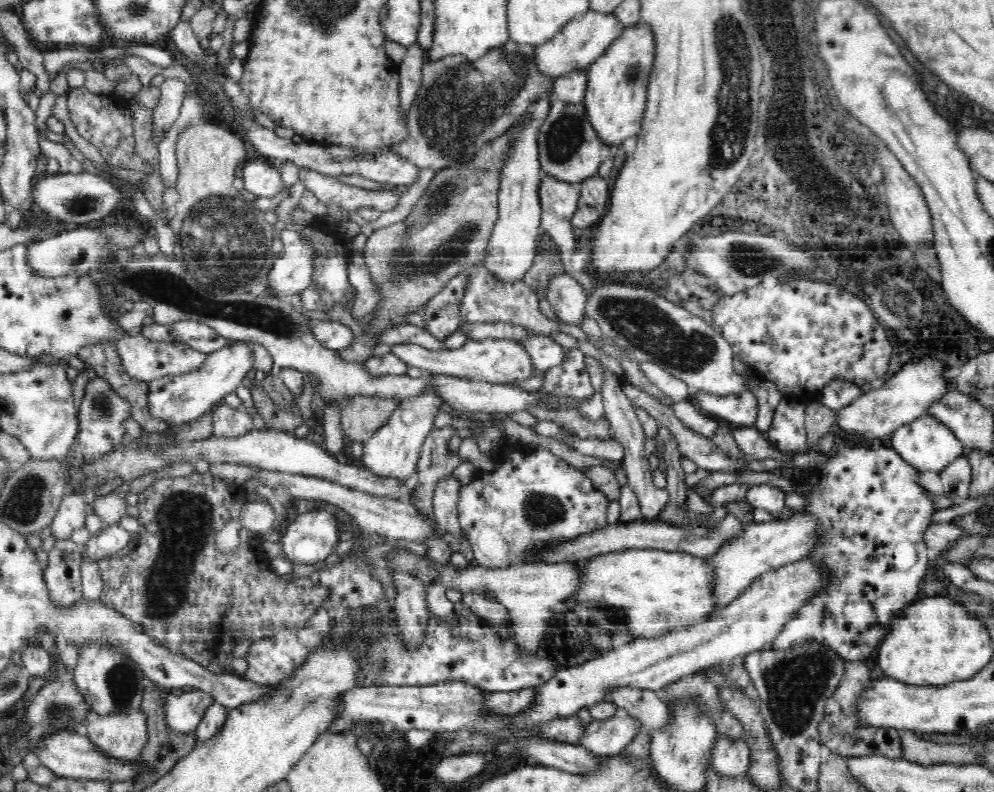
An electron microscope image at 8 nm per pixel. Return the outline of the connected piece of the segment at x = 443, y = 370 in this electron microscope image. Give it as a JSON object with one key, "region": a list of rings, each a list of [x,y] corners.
{"region":[[[487,338],[481,341],[470,339],[462,348],[443,350],[429,350],[412,343],[393,345],[392,353],[407,362],[409,366],[420,368],[424,373],[446,374],[490,384],[504,384],[522,382],[526,378],[533,377],[536,372],[536,367],[526,349],[520,343],[507,339]]]}

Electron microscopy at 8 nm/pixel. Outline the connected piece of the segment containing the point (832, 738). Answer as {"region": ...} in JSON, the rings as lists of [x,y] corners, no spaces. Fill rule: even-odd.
{"region":[[[873,662],[862,663],[852,666],[848,670],[847,678],[838,685],[836,692],[826,702],[824,718],[818,726],[818,742],[821,746],[832,751],[836,755],[852,757],[881,756],[887,759],[898,758],[902,754],[900,735],[903,732],[888,731],[886,727],[859,726],[855,716],[855,700],[863,691],[865,684],[870,680],[870,675],[876,672]]]}

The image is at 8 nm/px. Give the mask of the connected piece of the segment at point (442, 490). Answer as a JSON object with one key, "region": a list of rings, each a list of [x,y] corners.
{"region":[[[446,476],[444,480],[440,480],[436,484],[434,490],[433,516],[437,520],[440,528],[444,528],[447,532],[462,536],[462,528],[458,518],[458,500],[459,500],[459,485],[458,478],[454,476]]]}

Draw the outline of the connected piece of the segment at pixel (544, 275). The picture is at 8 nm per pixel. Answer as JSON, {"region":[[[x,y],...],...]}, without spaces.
{"region":[[[542,244],[540,250],[537,250],[536,246],[536,255],[532,266],[524,275],[523,281],[540,298],[543,296],[542,294],[546,294],[550,278],[564,272],[564,264],[560,258],[560,247],[558,248],[558,254],[547,254],[547,248]]]}

